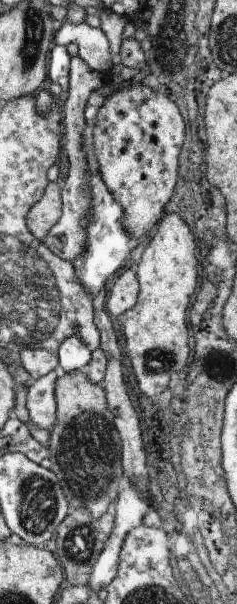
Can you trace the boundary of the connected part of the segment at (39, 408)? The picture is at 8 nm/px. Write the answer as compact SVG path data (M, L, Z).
M56 373L46 375L33 381L27 388L27 398L25 401L29 421L38 429L48 432L55 425L56 405L54 401L54 384Z

